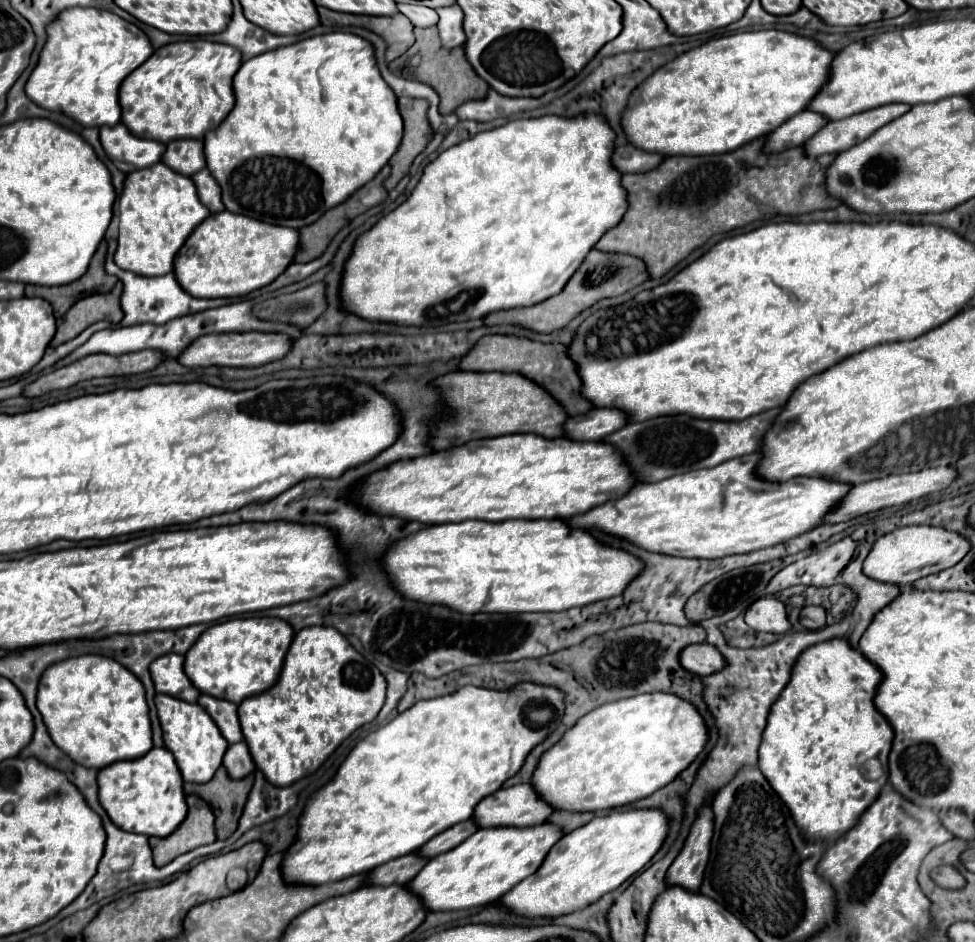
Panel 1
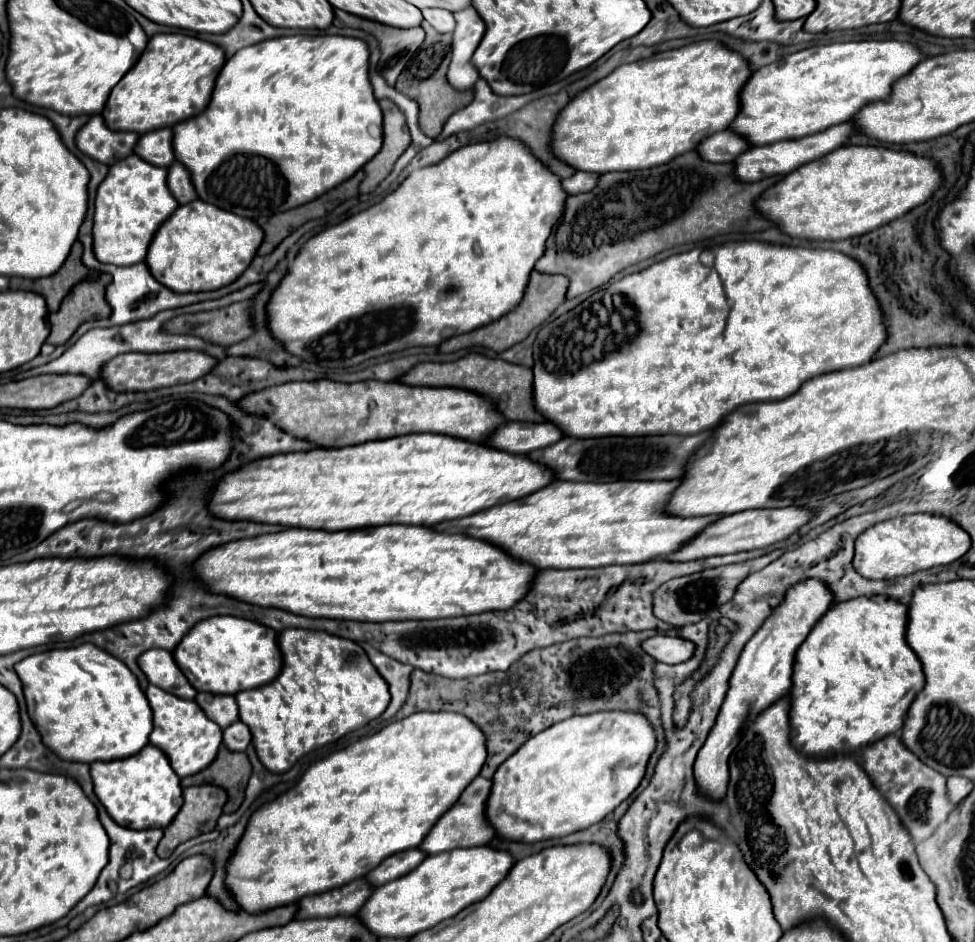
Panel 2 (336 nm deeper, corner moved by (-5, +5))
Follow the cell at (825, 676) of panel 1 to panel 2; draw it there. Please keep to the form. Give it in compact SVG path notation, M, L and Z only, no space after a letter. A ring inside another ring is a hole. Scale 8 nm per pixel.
M871 595L871 597L861 597L861 599L847 599L841 603L835 603L811 629L807 639L801 643L795 655L795 667L793 667L793 687L791 687L791 741L793 745L805 753L807 757L833 757L837 753L853 753L853 749L861 749L869 743L875 743L883 739L889 733L897 733L903 727L903 719L907 715L909 705L913 703L915 695L925 687L925 673L919 657L915 651L909 647L905 639L905 629L907 629L907 605L887 597L887 595Z

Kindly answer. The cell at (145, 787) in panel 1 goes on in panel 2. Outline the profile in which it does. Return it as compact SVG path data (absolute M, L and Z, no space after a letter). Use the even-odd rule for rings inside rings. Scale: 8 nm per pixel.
M145 745L139 753L125 759L91 763L91 779L95 785L95 795L99 797L111 819L115 819L115 823L123 827L167 827L167 823L171 823L171 819L179 813L179 807L183 805L179 777L175 775L175 771L171 771L171 765L167 763L163 751L151 745Z

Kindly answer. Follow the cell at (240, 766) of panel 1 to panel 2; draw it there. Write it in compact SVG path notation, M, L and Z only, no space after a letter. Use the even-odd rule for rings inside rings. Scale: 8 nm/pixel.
M235 721L227 729L223 729L223 745L229 751L245 751L249 743L251 743L251 731L245 723Z

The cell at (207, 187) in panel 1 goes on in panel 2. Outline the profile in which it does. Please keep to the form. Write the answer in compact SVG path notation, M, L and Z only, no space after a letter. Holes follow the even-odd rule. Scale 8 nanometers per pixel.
M179 161L171 163L171 167L167 169L167 187L179 205L185 205L185 203L191 203L193 199L197 199L189 171Z

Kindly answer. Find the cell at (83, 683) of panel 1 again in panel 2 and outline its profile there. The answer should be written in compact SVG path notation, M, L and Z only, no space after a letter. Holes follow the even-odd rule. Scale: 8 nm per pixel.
M93 643L29 655L15 665L15 671L23 683L27 713L41 741L61 759L113 761L131 757L147 745L153 723L145 693L119 659Z

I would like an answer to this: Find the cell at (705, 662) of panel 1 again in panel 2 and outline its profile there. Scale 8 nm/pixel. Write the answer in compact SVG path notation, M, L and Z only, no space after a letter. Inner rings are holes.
M655 635L655 637L645 639L641 643L641 649L659 663L683 663L693 655L695 645L677 637Z

